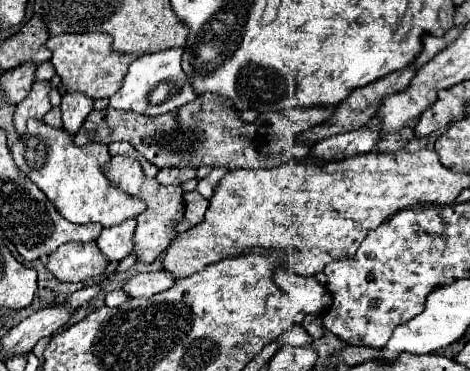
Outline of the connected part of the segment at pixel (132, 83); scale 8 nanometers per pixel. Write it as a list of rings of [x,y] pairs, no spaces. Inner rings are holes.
[[[167,49],[167,51],[159,51],[159,53],[151,53],[151,55],[143,55],[139,59],[135,59],[131,65],[129,65],[129,71],[127,75],[123,77],[123,83],[119,87],[119,91],[109,99],[109,107],[113,109],[123,109],[123,111],[133,111],[133,113],[139,113],[139,115],[163,115],[163,113],[169,113],[189,101],[193,101],[197,95],[193,93],[193,87],[191,83],[187,81],[187,75],[183,73],[181,69],[181,55],[183,55],[183,49]],[[159,83],[169,83],[173,87],[173,93],[167,101],[159,103],[159,105],[149,105],[147,101],[147,95],[159,85]]]

